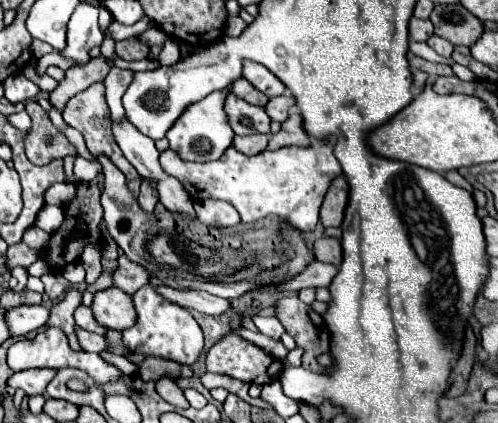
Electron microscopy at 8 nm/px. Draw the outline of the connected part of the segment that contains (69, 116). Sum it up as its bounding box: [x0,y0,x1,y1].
[62,83,138,181]

